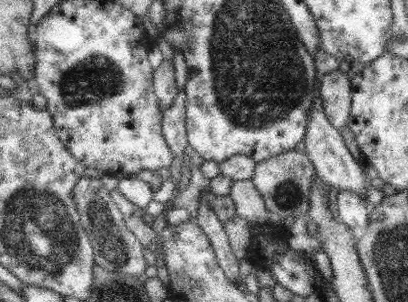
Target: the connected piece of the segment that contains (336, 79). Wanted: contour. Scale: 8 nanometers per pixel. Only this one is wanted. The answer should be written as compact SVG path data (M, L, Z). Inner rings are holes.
M336 69L319 76L320 101L328 123L336 130L346 127L350 116L352 91L346 74Z

